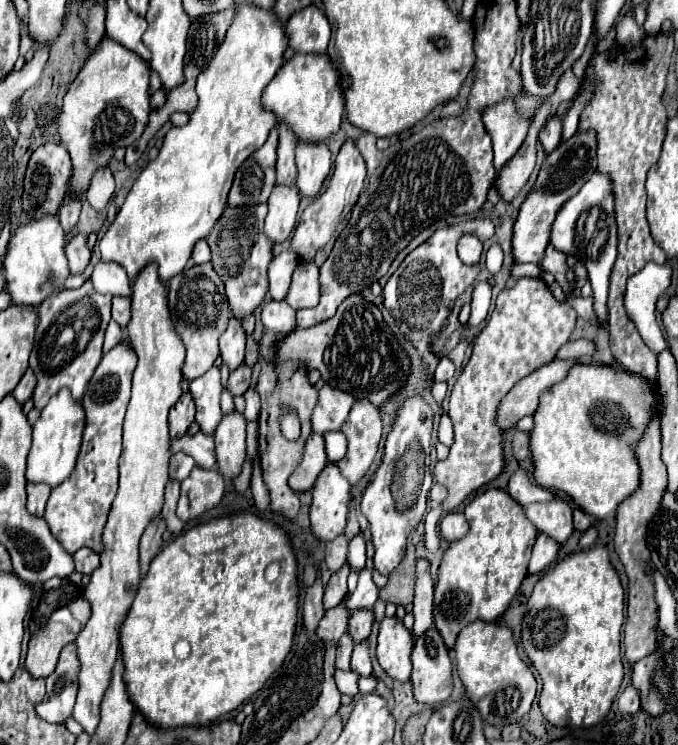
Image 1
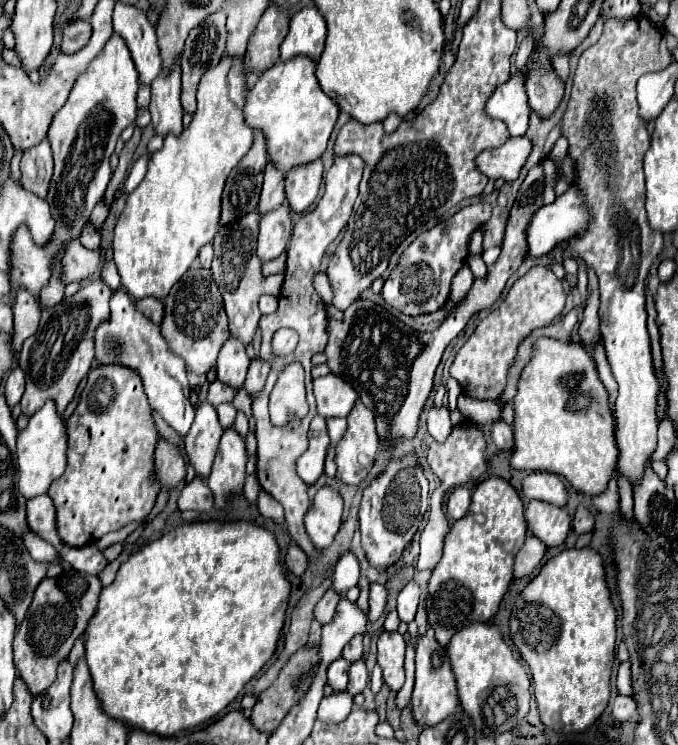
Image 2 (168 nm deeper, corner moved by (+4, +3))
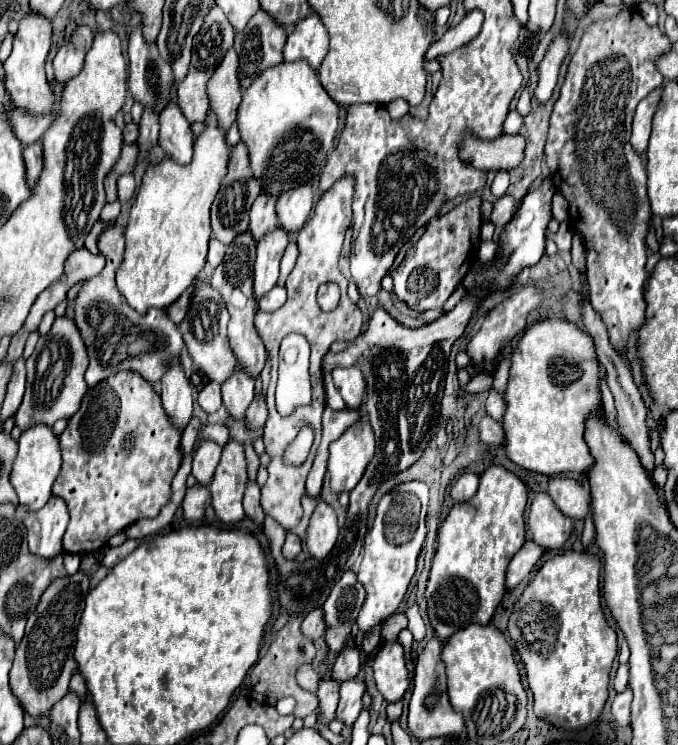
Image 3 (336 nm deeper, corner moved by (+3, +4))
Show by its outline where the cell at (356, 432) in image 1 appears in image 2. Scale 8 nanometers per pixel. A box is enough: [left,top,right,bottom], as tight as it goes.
[336,400,378,486]

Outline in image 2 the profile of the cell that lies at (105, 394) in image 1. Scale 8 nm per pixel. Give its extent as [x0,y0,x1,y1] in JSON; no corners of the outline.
[48,366,160,546]

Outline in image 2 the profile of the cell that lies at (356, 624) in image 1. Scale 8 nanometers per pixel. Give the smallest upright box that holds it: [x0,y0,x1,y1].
[342,636,362,662]

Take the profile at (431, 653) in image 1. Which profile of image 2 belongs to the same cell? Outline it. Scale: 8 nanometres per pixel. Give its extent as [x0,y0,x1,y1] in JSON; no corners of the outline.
[412,628,458,726]

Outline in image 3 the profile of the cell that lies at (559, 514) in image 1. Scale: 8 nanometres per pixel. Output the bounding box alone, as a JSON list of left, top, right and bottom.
[529,493,573,549]

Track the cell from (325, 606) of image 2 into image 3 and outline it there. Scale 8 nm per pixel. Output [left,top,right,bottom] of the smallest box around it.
[301,607,327,641]

